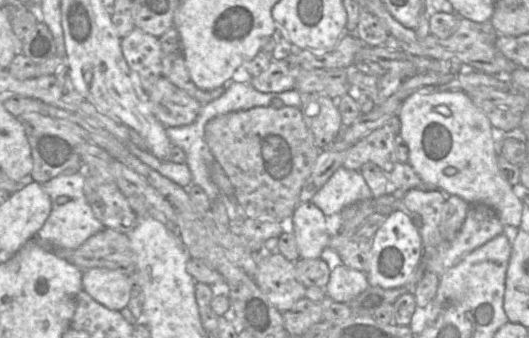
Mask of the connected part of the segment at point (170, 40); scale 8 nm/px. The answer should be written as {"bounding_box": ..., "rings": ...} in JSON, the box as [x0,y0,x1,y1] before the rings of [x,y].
{"bounding_box":[159,27,226,105],"rings":[[[175,27],[169,28],[159,37],[162,50],[162,76],[186,91],[201,105],[219,98],[226,89],[221,86],[213,90],[201,90],[192,81],[186,67],[182,42]]]}

